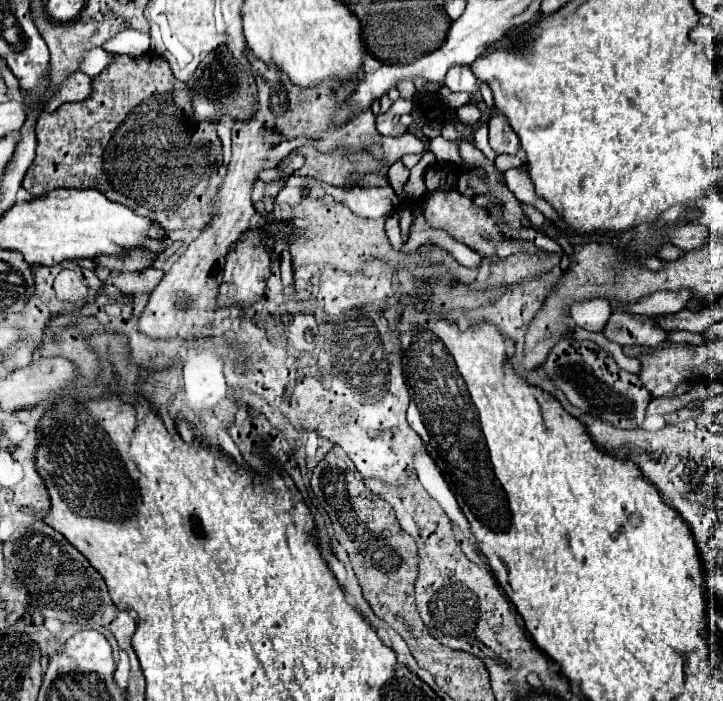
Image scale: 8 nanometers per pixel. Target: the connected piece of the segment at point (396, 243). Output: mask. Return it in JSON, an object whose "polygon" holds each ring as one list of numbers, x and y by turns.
{"polygon":[[397,213,390,214,386,218,385,230,386,234,395,250,400,250,403,246,402,235,399,226,400,217]]}

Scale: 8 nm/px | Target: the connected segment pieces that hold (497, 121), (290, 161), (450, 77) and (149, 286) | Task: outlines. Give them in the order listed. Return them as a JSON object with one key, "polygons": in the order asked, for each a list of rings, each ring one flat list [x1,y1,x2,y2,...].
{"polygons":[[[494,106,490,108,490,118,488,118,488,128,490,128,490,146,500,152,500,154,516,154,520,148,518,136,516,132,510,128,508,120,504,118,504,114,500,114,500,110,496,110]],[[292,152,292,154,288,154,288,156,276,166,276,170,280,172,280,178,286,180,286,178,292,176,296,170,300,170,302,164,304,164,304,156,302,156,302,152]],[[452,66,444,78,444,84,448,84,454,92,470,92,474,98,480,98,480,82,472,74,470,66]],[[156,268,142,272,110,272,112,284,120,288,124,294,142,294,142,292,150,294,158,286,162,276,164,272]]]}

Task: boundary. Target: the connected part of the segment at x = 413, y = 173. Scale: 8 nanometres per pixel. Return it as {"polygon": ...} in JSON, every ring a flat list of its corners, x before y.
{"polygon":[[426,151,420,162,410,170,410,175,408,182,404,186,404,190,407,195,410,195,412,200,418,200,422,197,424,188,423,188,423,175,430,168,430,164,434,164,436,158,434,154,430,151]]}

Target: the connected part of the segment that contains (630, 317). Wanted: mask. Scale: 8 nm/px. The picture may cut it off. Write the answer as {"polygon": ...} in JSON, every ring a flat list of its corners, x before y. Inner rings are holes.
{"polygon":[[612,312,604,334,620,346,658,346,666,340,666,332,654,322,652,316,638,316,628,312]]}

